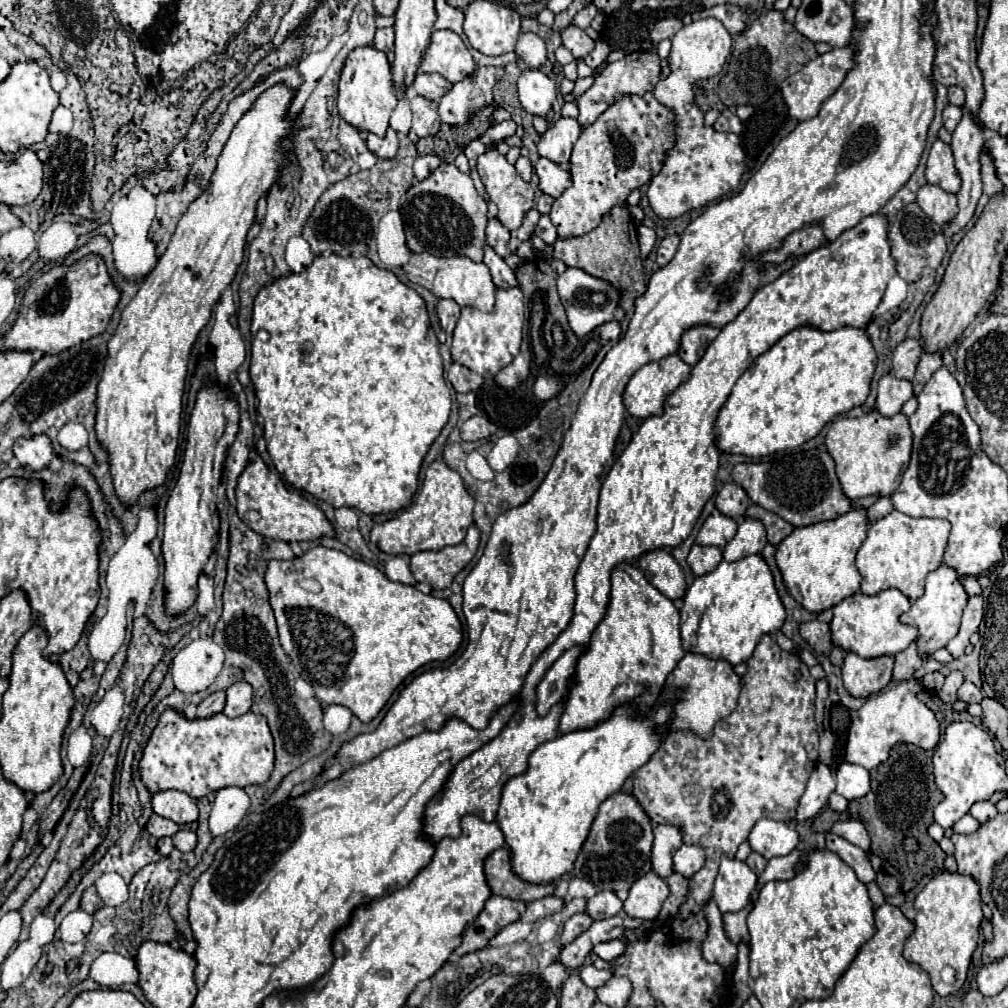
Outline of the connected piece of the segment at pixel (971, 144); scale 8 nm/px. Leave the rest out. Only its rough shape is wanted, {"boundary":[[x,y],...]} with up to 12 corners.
{"boundary":[[967,108],[951,150],[963,186],[959,214],[943,226],[953,236],[973,218],[981,192],[983,132]]}

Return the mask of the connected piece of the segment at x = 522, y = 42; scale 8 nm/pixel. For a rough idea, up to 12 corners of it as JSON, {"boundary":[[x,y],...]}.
{"boundary":[[521,34],[515,54],[529,66],[547,62],[545,42],[537,34]]}

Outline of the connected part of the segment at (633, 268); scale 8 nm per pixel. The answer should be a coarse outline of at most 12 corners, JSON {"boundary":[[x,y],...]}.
{"boundary":[[613,206],[593,232],[557,240],[553,258],[629,294],[645,292],[637,226]]}

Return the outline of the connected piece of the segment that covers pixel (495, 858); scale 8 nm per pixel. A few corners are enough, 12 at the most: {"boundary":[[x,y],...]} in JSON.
{"boundary":[[507,848],[491,852],[483,870],[491,892],[533,902],[555,884],[537,886],[511,872]]}

